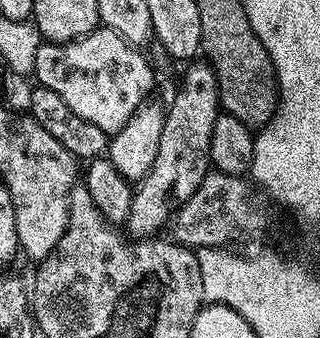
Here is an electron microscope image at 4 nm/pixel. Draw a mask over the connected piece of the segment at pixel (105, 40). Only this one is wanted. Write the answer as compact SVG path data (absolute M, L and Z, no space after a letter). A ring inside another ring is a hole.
M101 26L74 43L41 42L34 79L39 86L54 89L78 117L86 117L90 125L98 125L111 137L139 107L145 106L152 91L152 67L140 54L118 33Z

